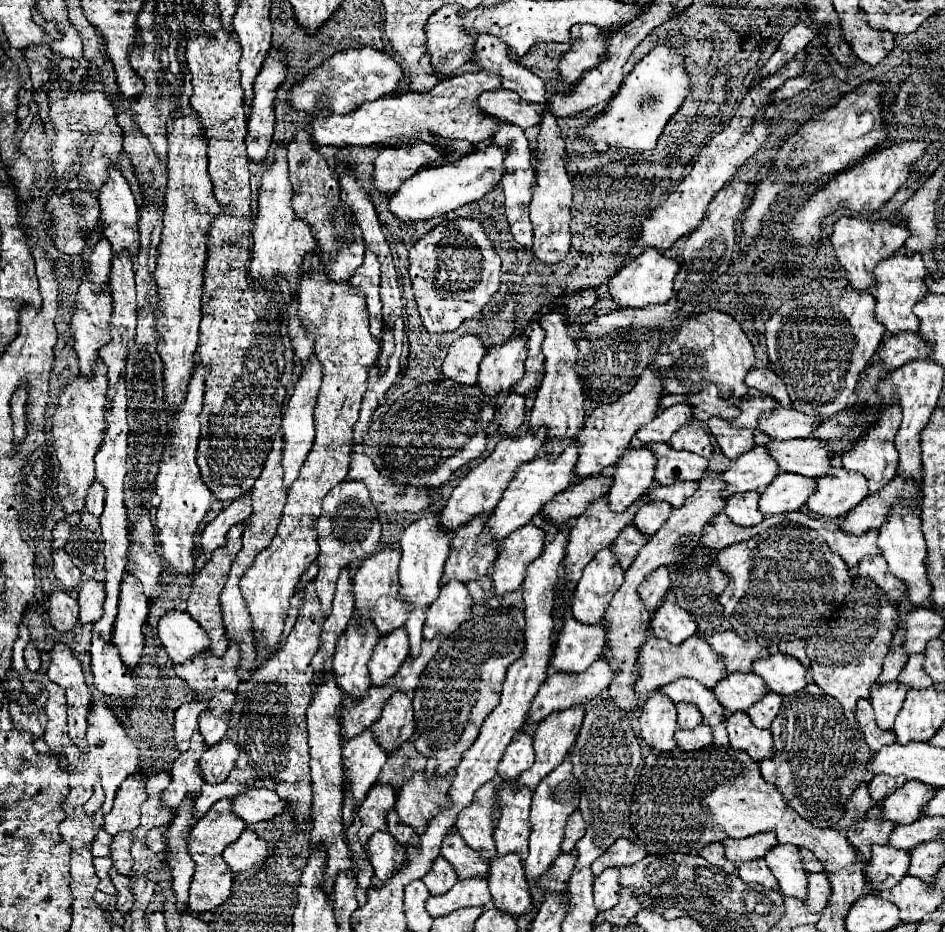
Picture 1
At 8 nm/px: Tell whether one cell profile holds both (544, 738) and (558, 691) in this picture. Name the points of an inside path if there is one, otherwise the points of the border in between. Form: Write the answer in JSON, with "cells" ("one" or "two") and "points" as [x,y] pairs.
{"cells":"two","points":[[538,724],[551,713],[570,709],[573,705],[585,704]]}

